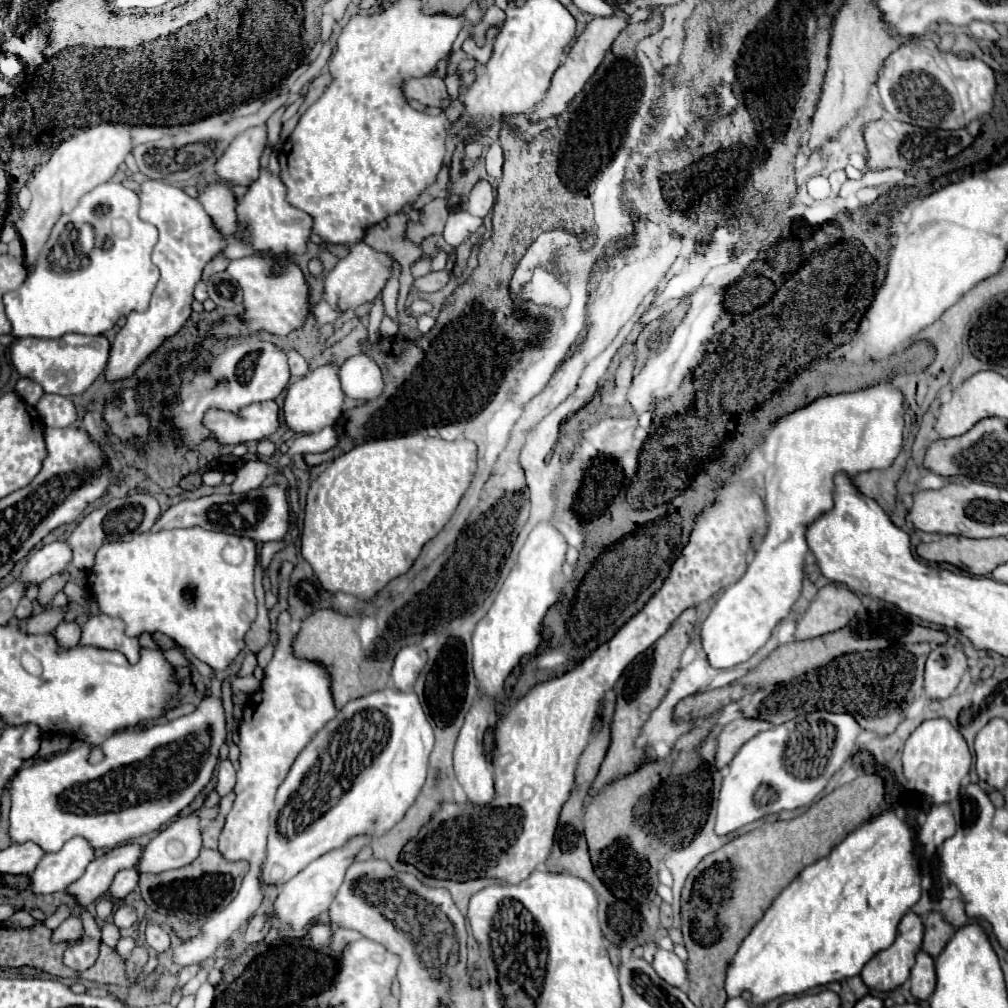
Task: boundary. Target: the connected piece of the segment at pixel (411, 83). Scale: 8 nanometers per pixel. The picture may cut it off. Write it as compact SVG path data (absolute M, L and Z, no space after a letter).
M427 76L427 78L415 78L405 82L405 96L417 102L423 102L427 106L441 106L443 100L447 98L447 88L445 80L437 76Z

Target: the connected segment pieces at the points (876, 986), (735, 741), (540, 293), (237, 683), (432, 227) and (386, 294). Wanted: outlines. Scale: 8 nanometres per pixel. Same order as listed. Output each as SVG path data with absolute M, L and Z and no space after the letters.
M907 912L903 918L901 918L901 924L899 924L899 932L897 932L897 940L881 950L879 954L875 954L867 964L865 968L861 970L861 978L863 982L873 988L873 990L879 990L879 992L891 992L895 988L899 988L907 978L909 978L909 970L913 968L915 964L915 956L917 952L921 950L921 942L923 942L923 918L915 912Z
M735 718L731 724L727 724L723 728L723 732L717 738L717 754L715 754L715 762L717 768L725 768L735 754L739 752L739 748L751 740L755 734L773 728L769 722L763 722L759 718Z
M537 266L535 272L533 272L533 278L527 284L521 286L517 300L521 300L521 302L531 300L539 306L567 308L569 290L557 276L559 274L553 274L545 266Z
M253 676L247 677L234 677L231 680L231 691L234 694L235 692L246 692L251 694L256 692L260 687L260 683Z
M435 198L431 200L423 210L421 210L421 222L409 222L407 226L407 236L413 240L417 246L431 234L441 234L445 220L449 216L449 204L445 198Z
M399 266L393 268L393 278L387 282L385 290L383 290L383 306L385 306L385 314L399 326L397 322L397 308L395 308L395 302L397 302L397 294L399 294Z

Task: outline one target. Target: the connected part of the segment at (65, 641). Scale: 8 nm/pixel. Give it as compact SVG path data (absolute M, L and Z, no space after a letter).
M61 622L57 628L55 628L55 638L57 642L61 644L61 648L71 648L71 646L77 646L79 644L79 638L81 638L81 628L77 622Z

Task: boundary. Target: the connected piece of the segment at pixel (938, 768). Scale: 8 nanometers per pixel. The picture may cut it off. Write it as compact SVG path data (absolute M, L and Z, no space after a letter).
M947 718L925 720L909 736L903 750L903 772L915 782L915 790L929 796L935 804L953 802L959 796L961 780L969 774L971 752L963 734Z

